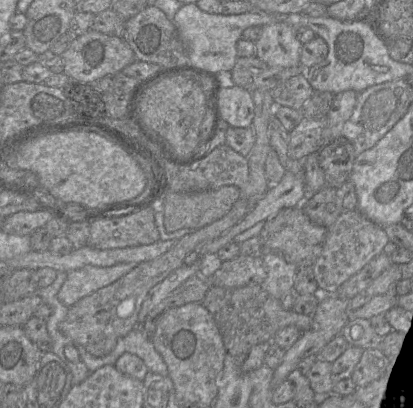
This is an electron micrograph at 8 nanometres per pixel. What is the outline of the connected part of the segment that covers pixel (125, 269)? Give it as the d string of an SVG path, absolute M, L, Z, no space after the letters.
M120 263L110 267L88 265L67 273L67 278L58 292L58 300L66 307L106 287L127 274L137 263Z

